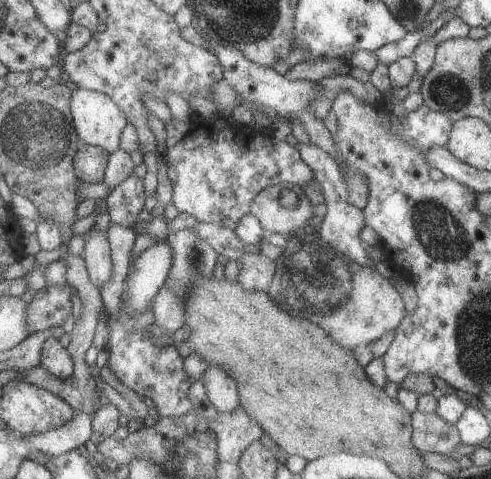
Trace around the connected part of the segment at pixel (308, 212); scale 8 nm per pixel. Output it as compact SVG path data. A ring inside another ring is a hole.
M275 184L261 191L252 204L252 213L259 218L268 233L288 234L297 228L309 229L309 220L313 216L313 203L302 186ZM283 188L289 188L298 196L298 206L285 208L281 204Z

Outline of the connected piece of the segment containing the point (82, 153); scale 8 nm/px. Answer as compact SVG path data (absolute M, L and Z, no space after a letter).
M80 142L80 149L74 160L77 176L85 183L103 183L109 159L108 150Z

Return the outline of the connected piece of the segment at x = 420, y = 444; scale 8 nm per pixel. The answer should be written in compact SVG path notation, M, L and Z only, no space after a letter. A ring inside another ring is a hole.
M417 411L412 413L413 442L422 453L441 453L455 456L455 448L462 442L457 425L441 418L439 414Z

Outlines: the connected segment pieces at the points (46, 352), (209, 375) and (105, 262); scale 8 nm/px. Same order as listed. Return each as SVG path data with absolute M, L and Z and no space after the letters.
M49 337L43 345L41 366L57 378L71 378L76 364L69 347L63 346L57 337Z
M211 365L206 370L203 380L219 414L232 413L240 406L240 386L224 366Z
M91 229L86 238L86 260L88 271L93 283L101 288L112 276L114 260L112 244L108 230Z

